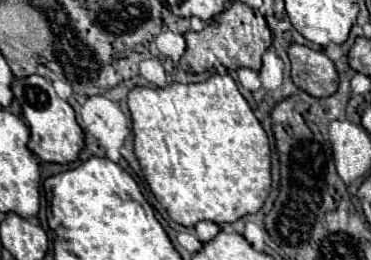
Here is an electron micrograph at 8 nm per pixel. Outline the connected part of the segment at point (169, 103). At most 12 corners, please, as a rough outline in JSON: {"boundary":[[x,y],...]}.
{"boundary":[[229,75],[133,87],[141,171],[185,227],[257,213],[267,133]]}

